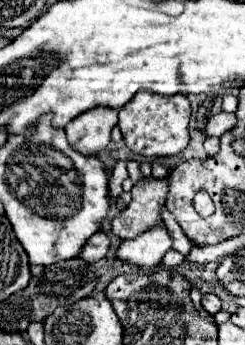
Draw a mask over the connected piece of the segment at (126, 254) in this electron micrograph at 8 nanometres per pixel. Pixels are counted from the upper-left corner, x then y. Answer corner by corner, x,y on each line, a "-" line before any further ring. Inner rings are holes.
160,224
132,240
122,240
122,244
116,250
116,258
126,264
132,264
132,266
152,270
152,268
160,266
164,254
170,248
172,248
172,238
170,238
166,226

